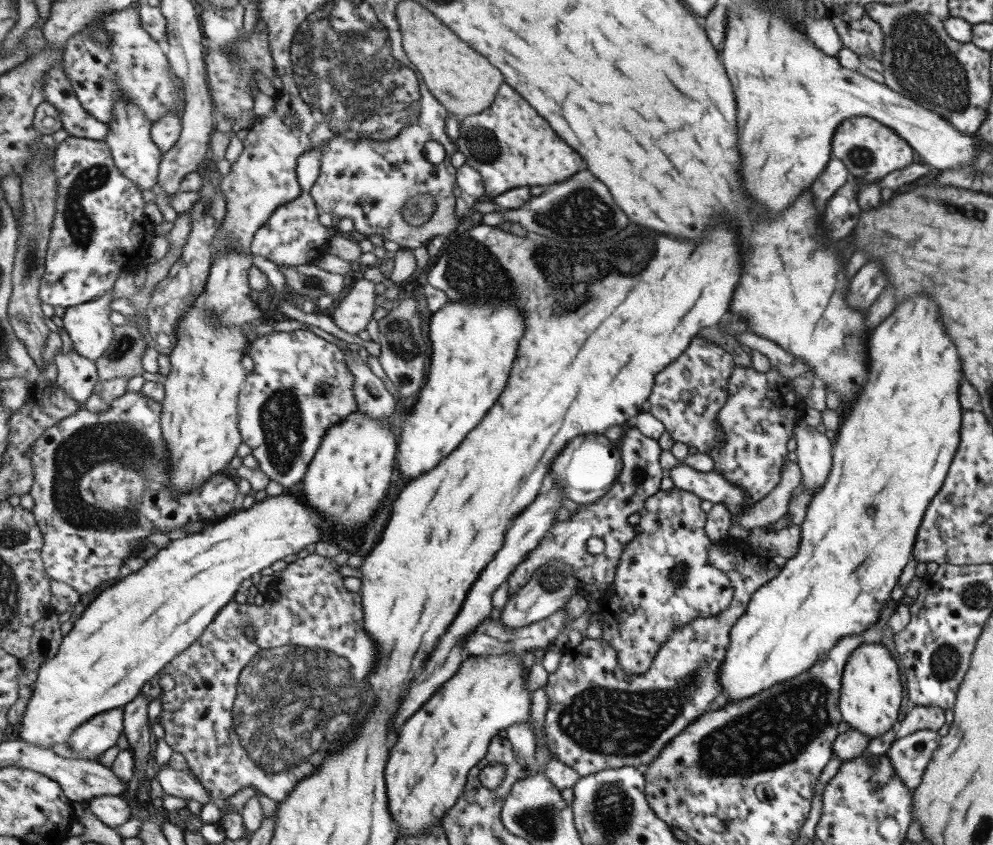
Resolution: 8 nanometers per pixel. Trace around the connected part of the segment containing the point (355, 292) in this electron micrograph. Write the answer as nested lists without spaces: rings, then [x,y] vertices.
[[[368,278],[348,288],[344,298],[337,302],[330,314],[334,324],[349,334],[363,332],[375,314],[375,296],[380,289]]]

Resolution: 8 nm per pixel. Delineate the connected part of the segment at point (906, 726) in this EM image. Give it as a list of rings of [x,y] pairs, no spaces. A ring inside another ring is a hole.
[[[913,706],[906,712],[905,718],[892,726],[894,740],[907,736],[919,729],[937,731],[945,722],[944,710],[937,706]]]

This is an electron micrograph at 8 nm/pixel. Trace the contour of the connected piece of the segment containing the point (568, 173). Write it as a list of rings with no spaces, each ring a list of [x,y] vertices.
[[[502,84],[494,104],[476,116],[460,119],[460,135],[455,141],[466,157],[465,164],[479,170],[486,185],[486,199],[519,187],[565,182],[583,170],[583,158],[573,150],[549,122],[510,84]]]

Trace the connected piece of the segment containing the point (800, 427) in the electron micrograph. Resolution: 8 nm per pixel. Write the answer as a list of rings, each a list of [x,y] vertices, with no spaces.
[[[802,419],[793,425],[795,458],[802,477],[800,488],[815,492],[825,482],[832,463],[832,444],[823,433],[806,425]]]

